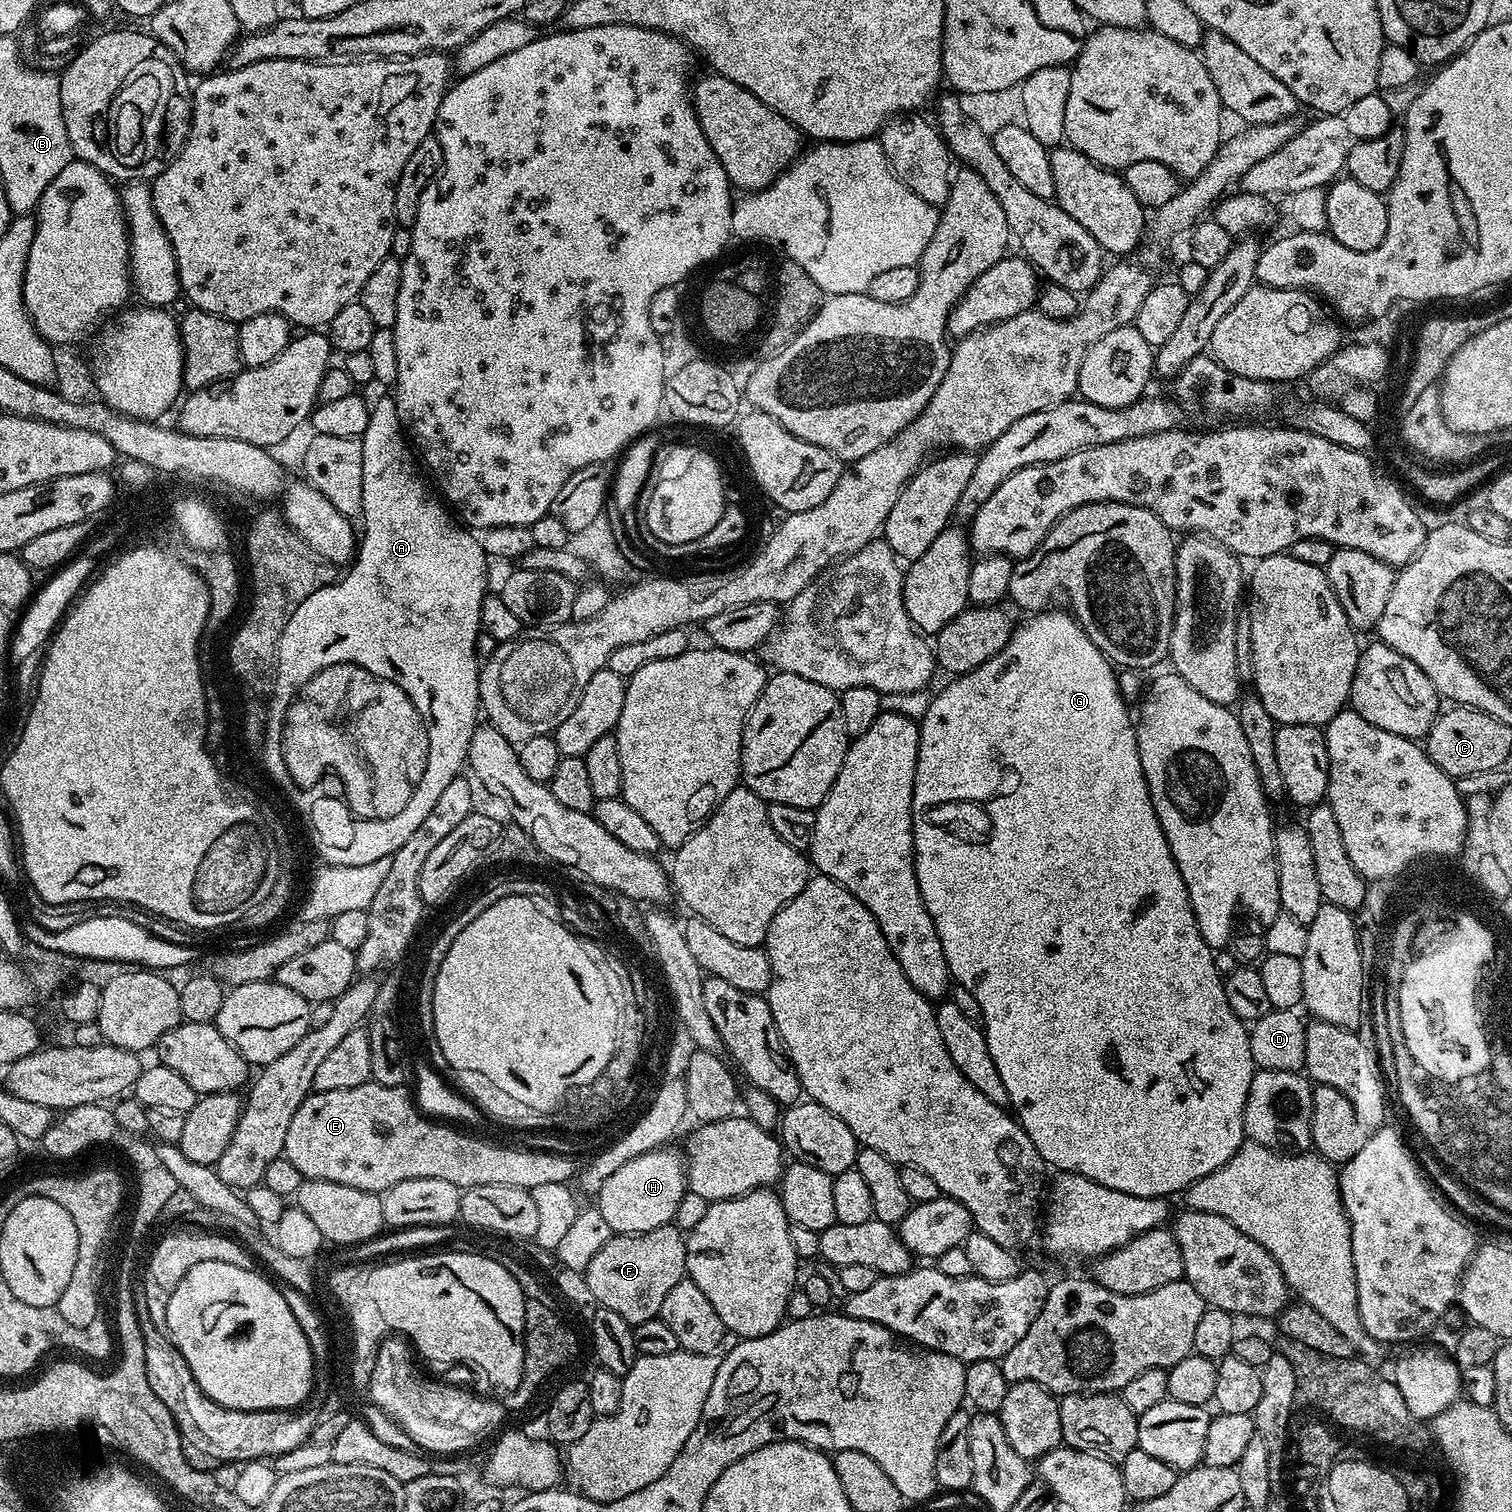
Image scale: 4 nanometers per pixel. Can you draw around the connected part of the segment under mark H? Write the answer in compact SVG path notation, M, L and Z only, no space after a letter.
M667 1147L657 1148L655 1152L647 1152L614 1170L606 1182L602 1182L600 1191L595 1197L595 1207L613 1233L631 1234L633 1232L649 1232L663 1224L671 1224L676 1219L678 1202L686 1191L686 1168L674 1153Z

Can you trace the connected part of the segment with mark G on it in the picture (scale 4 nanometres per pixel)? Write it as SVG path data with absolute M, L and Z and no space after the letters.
M1045 610L1029 615L1025 619L1028 621L1021 628L1017 627L1013 631L1008 645L1001 652L994 654L994 658L982 662L982 666L949 679L952 681L929 702L924 717L919 717L920 745L918 746L918 762L914 774L914 794L912 795L912 850L916 858L918 890L922 894L922 902L940 935L942 954L946 954L949 977L956 984L966 986L966 990L970 990L970 994L974 994L974 998L978 998L986 1046L990 1046L990 1058L994 1058L994 1066L998 1066L998 1074L1002 1077L1002 1083L1006 1085L1008 1104L1016 1119L1026 1130L1030 1142L1034 1142L1045 1165L1052 1167L1053 1164L1054 1169L1061 1172L1076 1172L1083 1178L1092 1179L1096 1183L1101 1183L1102 1186L1124 1191L1126 1194L1168 1198L1172 1196L1171 1192L1183 1193L1194 1182L1206 1178L1206 1174L1218 1170L1218 1166L1230 1162L1230 1158L1234 1158L1240 1145L1245 1143L1246 1094L1250 1090L1252 1075L1258 1071L1254 1058L1250 1054L1250 1038L1248 1037L1250 1028L1245 1021L1236 1017L1234 1010L1230 1010L1230 1006L1226 1002L1224 977L1216 968L1214 950L1210 946L1206 946L1206 942L1198 930L1198 922L1194 918L1194 910L1190 906L1186 882L1182 882L1182 874L1174 862L1168 839L1158 822L1158 814L1154 810L1154 802L1138 754L1136 726L1133 717L1128 717L1129 705L1120 692L1117 669L1112 661L1098 650L1098 646L1094 646L1094 642L1090 642L1090 638L1082 630L1082 626L1076 621L1075 616L1067 611L1064 611L1065 613L1052 611Z

